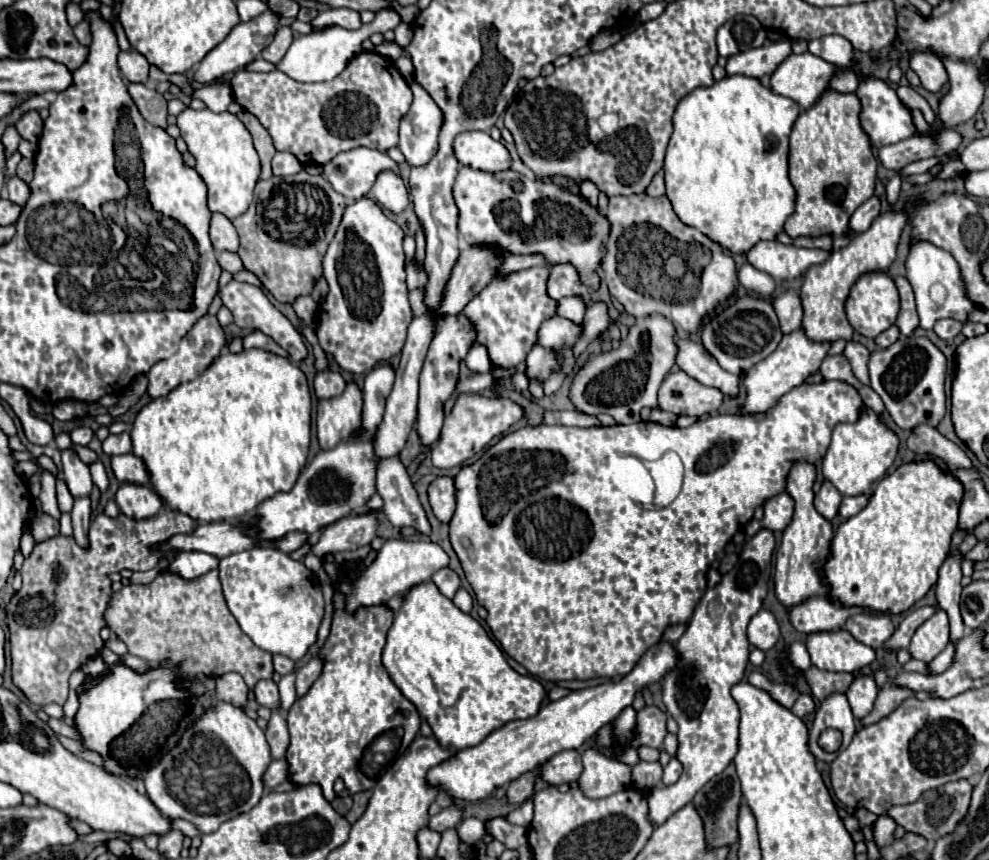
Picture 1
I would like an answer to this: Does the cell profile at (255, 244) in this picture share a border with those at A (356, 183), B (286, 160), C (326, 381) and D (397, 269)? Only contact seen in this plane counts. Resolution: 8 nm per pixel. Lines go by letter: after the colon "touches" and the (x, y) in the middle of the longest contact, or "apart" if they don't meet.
A: touches (334, 188)
B: touches (290, 174)
C: apart
D: touches (332, 240)

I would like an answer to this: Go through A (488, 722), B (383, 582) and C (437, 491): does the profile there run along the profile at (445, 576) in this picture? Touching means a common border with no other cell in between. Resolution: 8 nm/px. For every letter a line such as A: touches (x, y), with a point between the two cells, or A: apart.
A: touches (439, 590)
B: touches (435, 571)
C: apart

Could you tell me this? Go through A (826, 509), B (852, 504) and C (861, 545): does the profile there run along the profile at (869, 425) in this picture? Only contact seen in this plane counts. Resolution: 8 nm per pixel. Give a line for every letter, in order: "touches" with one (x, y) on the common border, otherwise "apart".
A: touches (834, 486)
B: touches (856, 494)
C: touches (876, 483)

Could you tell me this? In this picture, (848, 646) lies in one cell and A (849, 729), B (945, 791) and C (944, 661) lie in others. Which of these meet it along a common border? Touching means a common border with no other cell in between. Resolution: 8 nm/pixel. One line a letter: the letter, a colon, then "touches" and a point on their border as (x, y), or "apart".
A: apart
B: apart
C: apart

